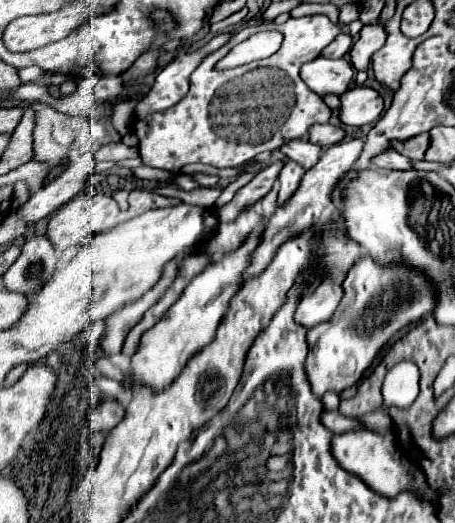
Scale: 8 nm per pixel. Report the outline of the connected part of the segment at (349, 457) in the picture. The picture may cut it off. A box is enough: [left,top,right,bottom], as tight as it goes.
[331,432,437,504]

